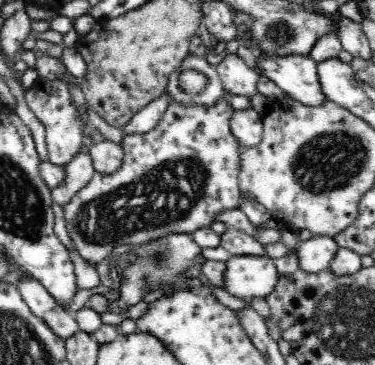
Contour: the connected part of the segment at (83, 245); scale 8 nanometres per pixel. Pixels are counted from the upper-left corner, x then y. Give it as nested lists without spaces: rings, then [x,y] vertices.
[[[173,103],[173,105],[167,107],[167,111],[163,113],[157,126],[149,131],[149,133],[125,136],[123,139],[125,159],[123,159],[121,169],[119,169],[117,173],[111,173],[111,175],[98,176],[96,173],[96,175],[93,175],[92,181],[89,181],[83,189],[77,191],[69,203],[63,203],[63,205],[61,205],[67,235],[71,238],[73,246],[79,252],[83,260],[95,267],[95,265],[105,261],[113,250],[121,249],[125,245],[131,245],[133,243],[141,245],[141,243],[147,243],[147,241],[157,240],[167,235],[167,233],[193,234],[197,229],[213,224],[215,213],[225,211],[225,209],[237,208],[237,205],[239,205],[239,186],[237,186],[237,182],[241,165],[239,150],[237,150],[238,139],[231,134],[231,130],[229,130],[229,117],[231,117],[233,113],[233,107],[227,103],[219,103],[219,105],[215,105],[215,107],[183,107],[183,105],[179,105],[179,103]]]

